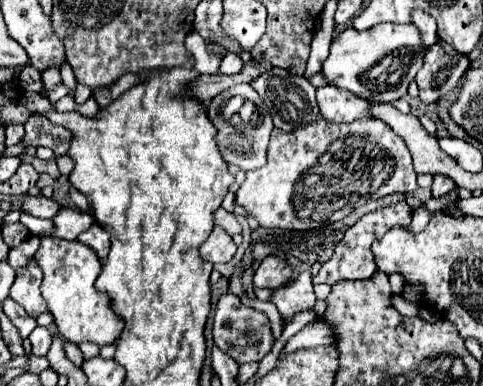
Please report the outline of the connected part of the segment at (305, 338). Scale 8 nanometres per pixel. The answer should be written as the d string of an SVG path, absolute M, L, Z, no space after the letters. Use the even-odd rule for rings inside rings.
M321 320L309 322L301 332L297 332L287 346L283 348L281 356L287 356L289 352L297 350L297 348L313 348L313 346L331 346L335 344L333 340L333 328L329 328L329 324L321 324Z

